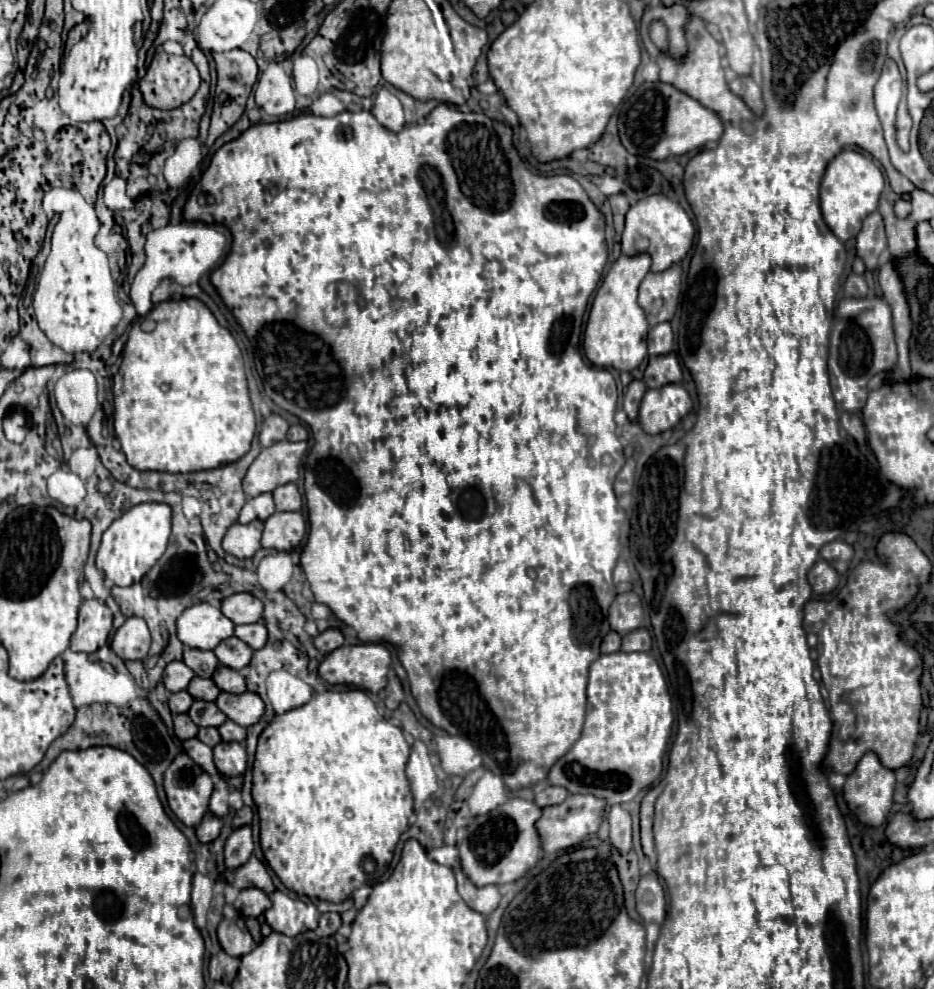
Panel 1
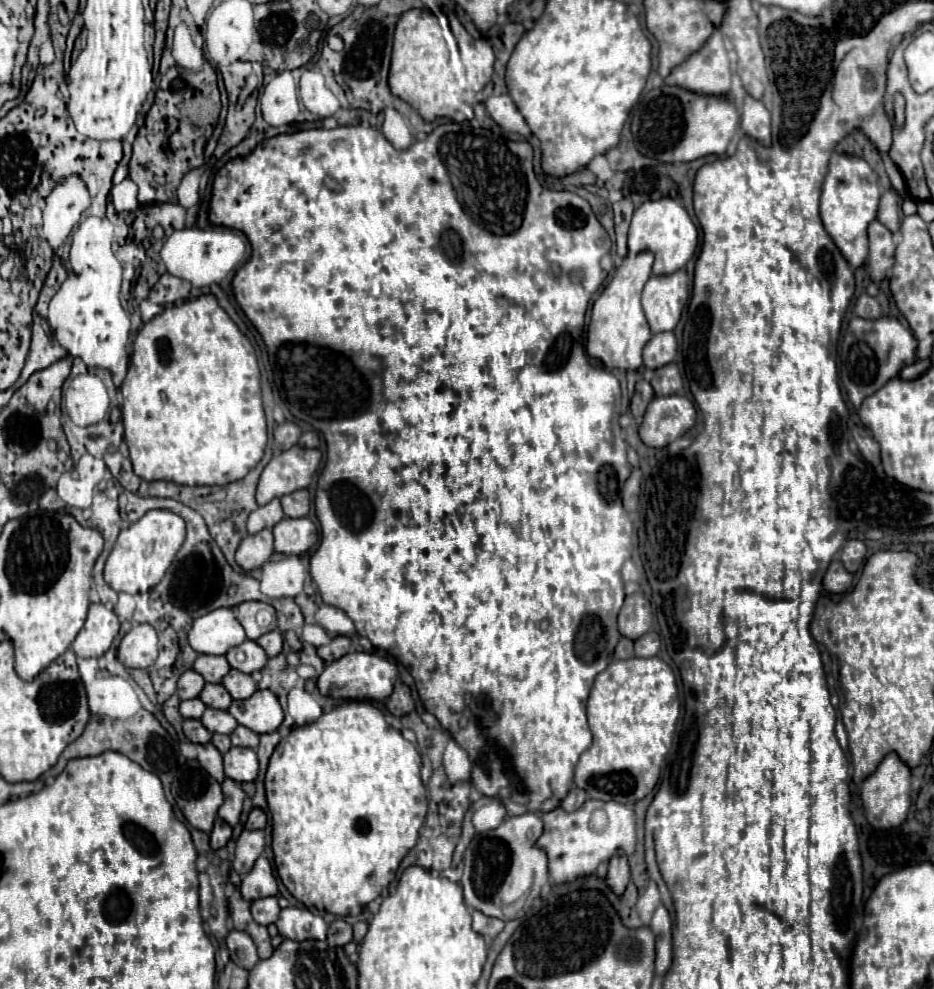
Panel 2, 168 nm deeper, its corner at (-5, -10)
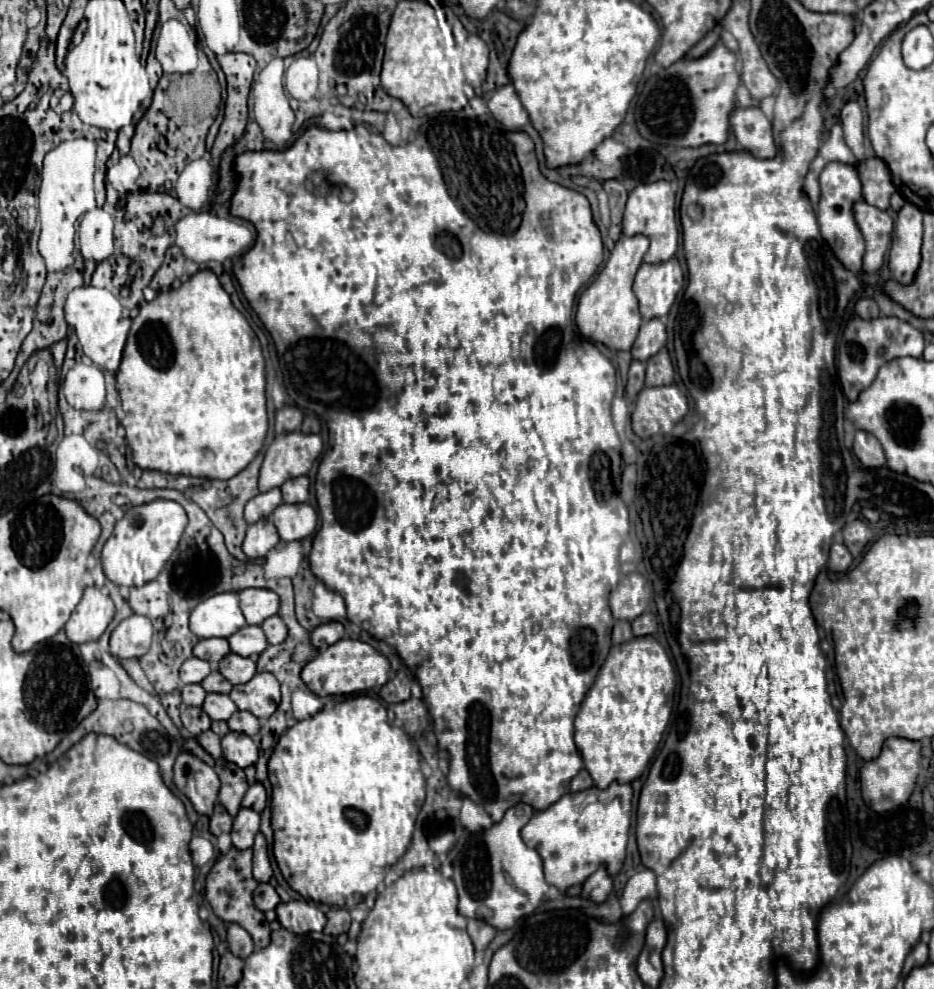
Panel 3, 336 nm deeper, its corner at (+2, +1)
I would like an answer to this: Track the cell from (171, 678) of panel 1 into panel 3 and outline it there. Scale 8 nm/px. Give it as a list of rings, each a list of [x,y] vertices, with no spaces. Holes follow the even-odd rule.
[[[189,657],[179,669],[179,677],[181,677],[181,683],[201,683],[209,675],[209,671],[211,669],[209,669],[207,661]]]

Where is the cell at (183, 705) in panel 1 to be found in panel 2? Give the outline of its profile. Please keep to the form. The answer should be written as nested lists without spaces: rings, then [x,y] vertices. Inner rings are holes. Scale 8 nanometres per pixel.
[[[192,698],[192,700],[184,700],[180,704],[180,714],[184,718],[202,718],[206,710],[206,704],[200,700],[200,698]]]

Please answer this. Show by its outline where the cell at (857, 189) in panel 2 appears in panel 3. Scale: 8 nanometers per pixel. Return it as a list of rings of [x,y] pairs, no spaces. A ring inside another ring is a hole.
[[[833,161],[833,163],[825,165],[825,169],[819,177],[819,187],[821,187],[821,199],[817,203],[817,219],[819,219],[821,235],[829,243],[829,247],[833,249],[835,257],[845,265],[845,269],[859,271],[861,259],[865,253],[863,235],[861,235],[861,231],[855,223],[855,217],[853,217],[853,205],[863,199],[859,171],[855,165]]]

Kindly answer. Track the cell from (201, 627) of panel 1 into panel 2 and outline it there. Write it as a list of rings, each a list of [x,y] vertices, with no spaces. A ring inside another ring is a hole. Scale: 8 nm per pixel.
[[[218,608],[218,610],[212,610],[194,620],[188,640],[190,640],[192,648],[196,648],[198,654],[226,654],[232,646],[238,646],[246,640],[246,632],[244,632],[242,624],[236,620],[232,608]]]

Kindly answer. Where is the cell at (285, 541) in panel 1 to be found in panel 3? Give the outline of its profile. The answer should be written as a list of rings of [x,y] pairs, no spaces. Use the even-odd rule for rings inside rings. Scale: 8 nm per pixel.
[[[283,503],[273,511],[271,521],[275,523],[277,533],[283,541],[299,541],[315,531],[317,513],[307,503],[297,503],[297,505]]]

